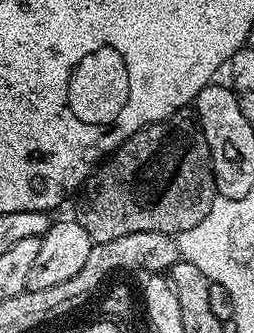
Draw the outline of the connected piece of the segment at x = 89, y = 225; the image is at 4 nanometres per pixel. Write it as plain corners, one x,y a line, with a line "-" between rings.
178,112
158,122
152,122
152,124
145,126
139,132
135,132
122,146
117,147
112,154
108,155
108,157
94,169
89,179
85,181
83,189
80,191
81,211
75,214
75,218
87,232
87,236
91,236
91,240
94,244
106,242
107,240
119,240
119,236
131,236
131,232
163,232
164,234
176,236
187,232
187,228
195,228
195,224
199,224
203,220
203,216
207,216
213,199
216,197
218,197
217,185
213,179
213,162
209,159
207,140
203,136
201,127
192,113

